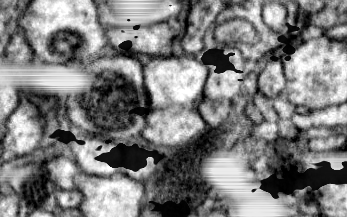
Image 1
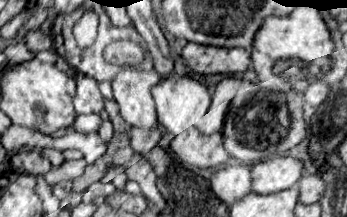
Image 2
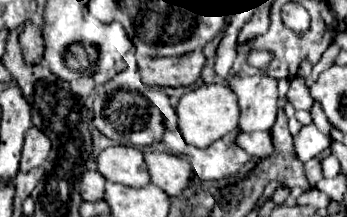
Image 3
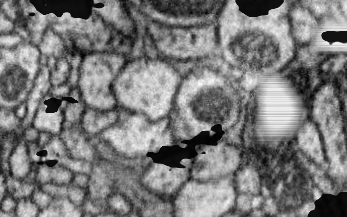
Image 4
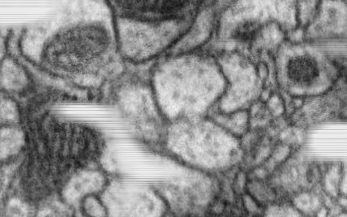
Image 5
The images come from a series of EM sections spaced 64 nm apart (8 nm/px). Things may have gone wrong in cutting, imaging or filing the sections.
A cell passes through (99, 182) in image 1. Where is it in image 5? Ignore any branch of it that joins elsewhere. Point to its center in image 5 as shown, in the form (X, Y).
(131, 204)

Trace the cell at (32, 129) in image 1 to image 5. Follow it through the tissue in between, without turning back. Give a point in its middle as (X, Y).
(6, 141)

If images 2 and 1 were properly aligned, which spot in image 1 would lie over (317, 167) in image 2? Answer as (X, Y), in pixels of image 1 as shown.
(61, 151)

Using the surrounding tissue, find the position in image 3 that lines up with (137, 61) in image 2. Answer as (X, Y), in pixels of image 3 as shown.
(247, 65)

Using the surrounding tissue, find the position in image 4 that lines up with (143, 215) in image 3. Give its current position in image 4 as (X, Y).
(203, 210)

